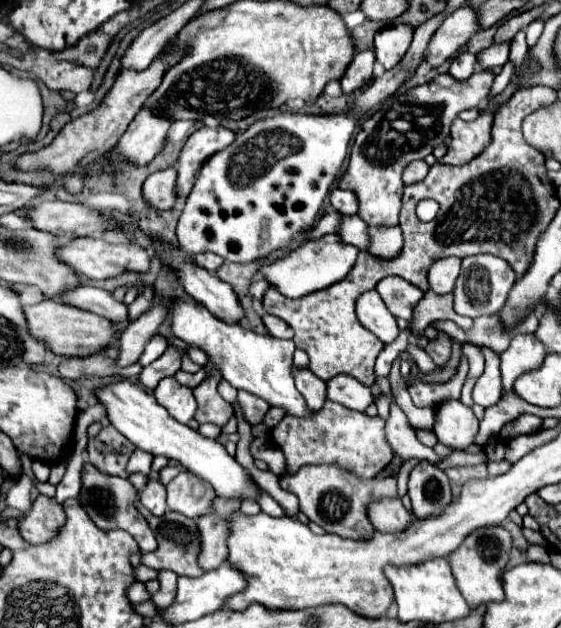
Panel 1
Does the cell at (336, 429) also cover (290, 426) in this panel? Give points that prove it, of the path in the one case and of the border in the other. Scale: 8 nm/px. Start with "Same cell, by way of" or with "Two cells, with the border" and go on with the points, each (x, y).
Same cell, by way of (313, 434)

